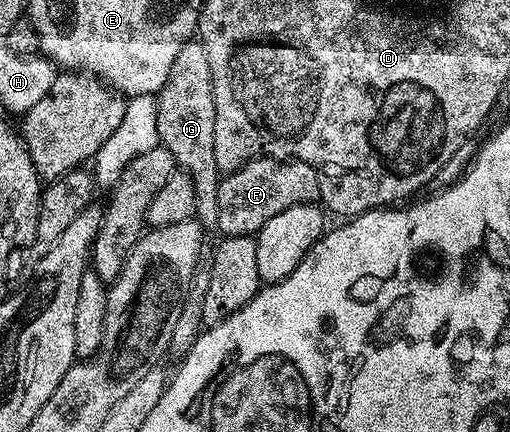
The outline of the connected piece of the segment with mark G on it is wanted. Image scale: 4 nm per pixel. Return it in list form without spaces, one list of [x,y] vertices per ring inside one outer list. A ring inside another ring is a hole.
[[[199,40],[187,42],[182,48],[182,52],[178,52],[178,60],[174,60],[174,68],[170,70],[166,84],[156,95],[156,107],[158,108],[160,145],[172,153],[177,167],[188,174],[194,184],[195,221],[204,228],[215,227],[218,220],[218,184],[222,177],[222,171],[214,160],[214,84],[210,76],[210,60],[206,60],[204,45]]]

